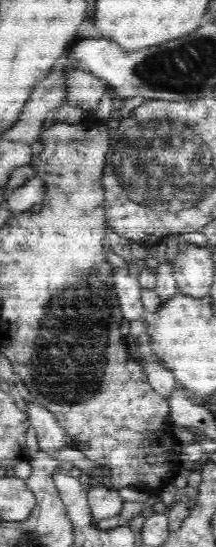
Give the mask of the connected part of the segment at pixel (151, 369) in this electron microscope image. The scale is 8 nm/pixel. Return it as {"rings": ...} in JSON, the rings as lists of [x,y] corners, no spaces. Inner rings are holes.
{"rings":[[[145,329],[138,338],[139,360],[144,367],[145,374],[148,374],[148,382],[157,393],[163,395],[167,401],[170,399],[171,393],[175,391],[179,384],[173,375],[173,371],[167,367],[163,367],[163,363],[155,357],[155,353],[151,351],[151,337]]]}

